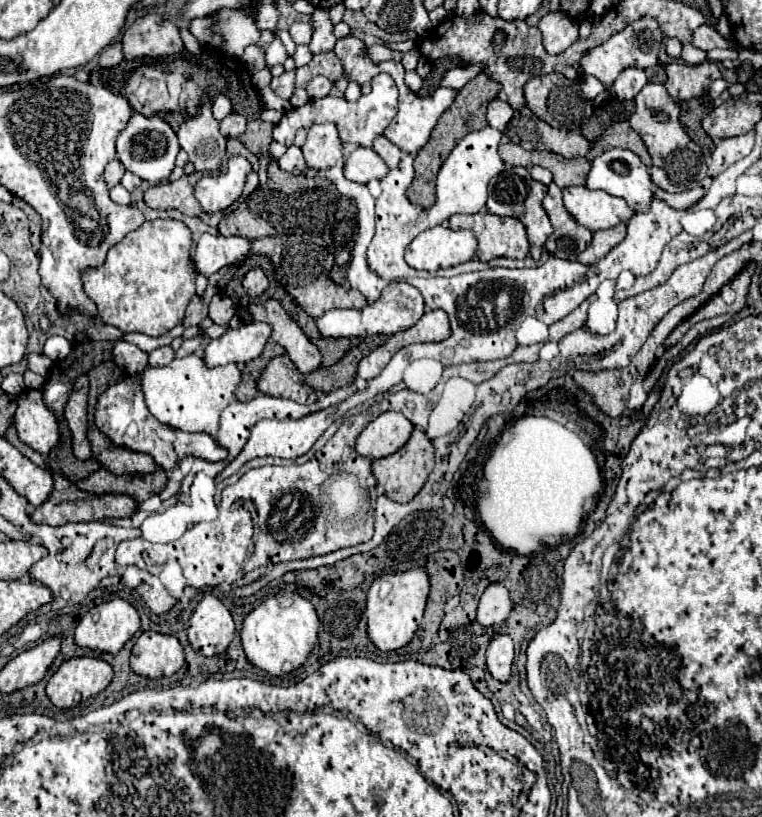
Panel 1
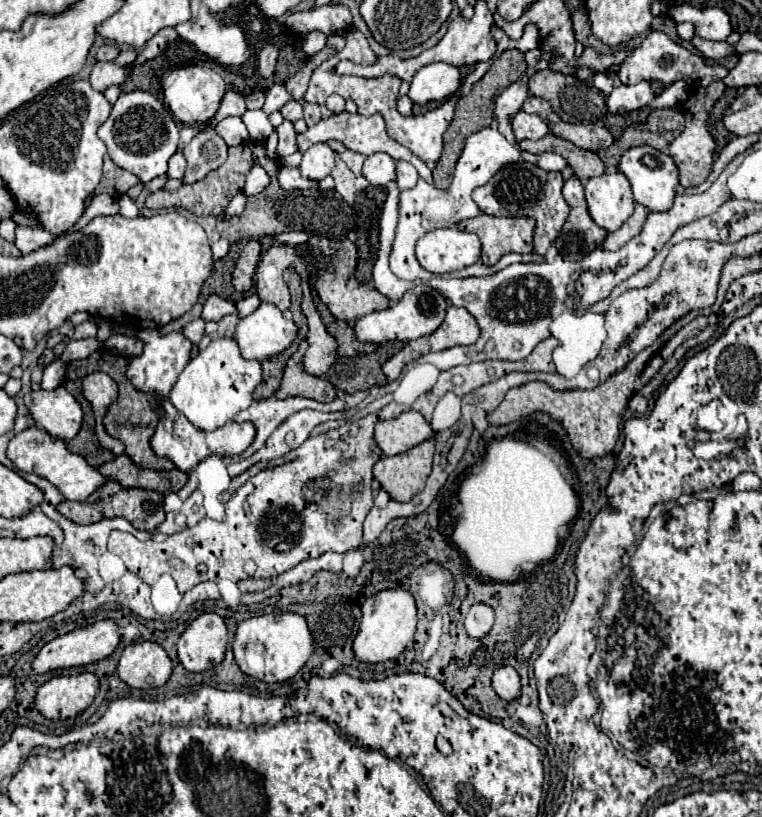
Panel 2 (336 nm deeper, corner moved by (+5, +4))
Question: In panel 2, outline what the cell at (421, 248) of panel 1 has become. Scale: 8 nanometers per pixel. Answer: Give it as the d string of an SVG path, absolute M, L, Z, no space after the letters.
M438 228L418 240L416 258L432 274L462 270L480 260L480 240L474 232Z

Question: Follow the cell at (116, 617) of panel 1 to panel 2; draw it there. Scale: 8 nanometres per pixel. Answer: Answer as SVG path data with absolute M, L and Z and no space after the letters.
M98 620L88 628L78 628L72 630L64 636L54 638L52 642L48 642L36 656L32 668L36 674L44 674L48 670L56 670L56 668L70 668L70 666L82 666L82 664L92 664L98 662L106 656L110 656L116 646L120 644L120 632L118 632L118 624L116 620Z

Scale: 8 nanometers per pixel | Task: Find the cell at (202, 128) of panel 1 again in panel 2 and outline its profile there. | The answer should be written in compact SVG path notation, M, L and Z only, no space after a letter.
M216 130L200 132L184 146L184 156L188 160L184 184L202 180L208 172L216 170L226 160L226 142L216 134Z

